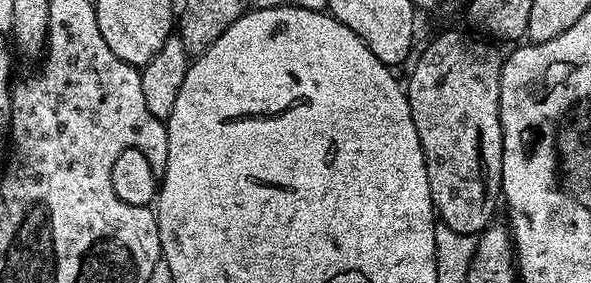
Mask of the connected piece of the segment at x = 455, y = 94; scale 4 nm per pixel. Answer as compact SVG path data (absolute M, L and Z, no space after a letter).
M464 31L441 33L420 54L405 91L429 174L436 217L457 234L478 237L496 219L495 207L501 204L503 135L499 103L504 57L486 44L486 39Z

